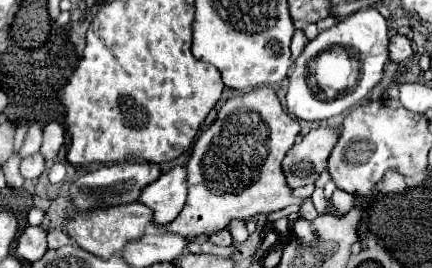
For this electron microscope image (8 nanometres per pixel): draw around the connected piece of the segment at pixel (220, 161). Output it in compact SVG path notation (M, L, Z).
M257 88L253 92L227 100L219 110L217 120L197 138L191 158L185 166L187 168L185 208L173 222L169 222L167 226L161 226L161 230L179 234L183 238L209 236L213 232L225 230L231 220L249 220L257 214L271 214L291 204L300 205L303 199L293 196L293 190L287 188L287 182L281 170L281 160L287 154L287 150L293 146L297 134L299 134L299 122L281 108L281 102L273 88Z

